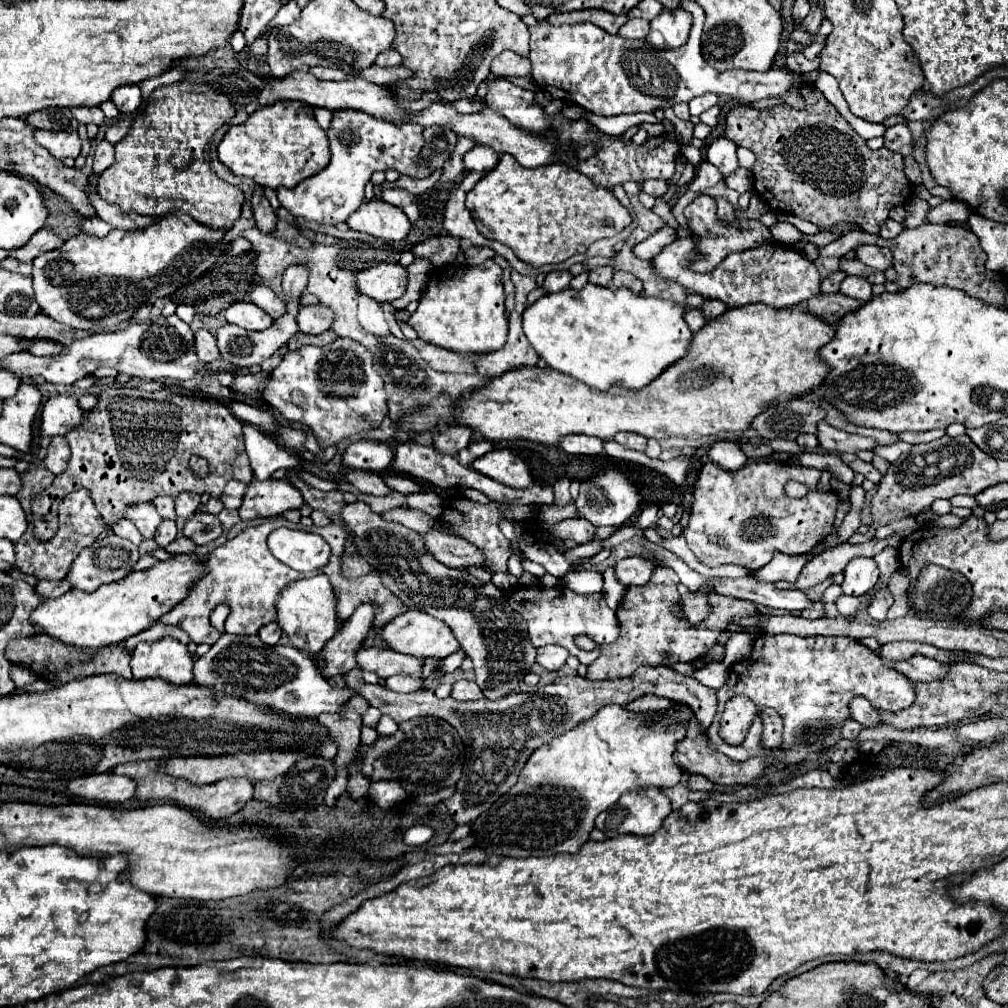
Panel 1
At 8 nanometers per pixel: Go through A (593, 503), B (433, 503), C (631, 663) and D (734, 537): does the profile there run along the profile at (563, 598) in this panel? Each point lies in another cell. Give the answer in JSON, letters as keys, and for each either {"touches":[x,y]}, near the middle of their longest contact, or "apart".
{"A":"apart","B":"apart","C":{"touches":[620,628]},"D":"apart"}

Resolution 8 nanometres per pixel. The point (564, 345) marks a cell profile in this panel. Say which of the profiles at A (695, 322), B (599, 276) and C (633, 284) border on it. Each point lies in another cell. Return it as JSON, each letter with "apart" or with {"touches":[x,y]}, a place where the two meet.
{"A":{"touches":[686,322]},"B":{"touches":[599,285]},"C":{"touches":[626,289]}}

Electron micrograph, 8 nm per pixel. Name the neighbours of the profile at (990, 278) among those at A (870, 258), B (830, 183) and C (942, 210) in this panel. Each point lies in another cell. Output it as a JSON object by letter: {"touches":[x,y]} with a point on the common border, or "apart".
{"A":{"touches":[879,246]},"B":{"touches":[869,232]},"C":{"touches":[941,223]}}

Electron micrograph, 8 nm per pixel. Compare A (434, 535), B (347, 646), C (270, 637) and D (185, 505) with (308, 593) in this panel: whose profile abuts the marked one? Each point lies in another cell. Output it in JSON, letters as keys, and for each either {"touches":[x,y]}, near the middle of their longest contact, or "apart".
{"A":"apart","B":{"touches":[328,641]},"C":{"touches":[280,628]},"D":"apart"}

